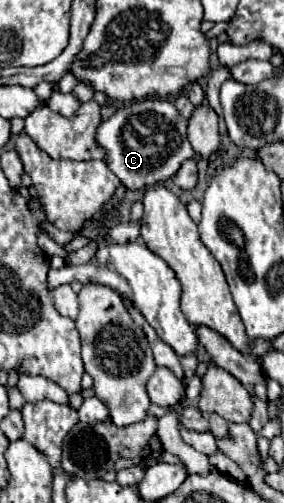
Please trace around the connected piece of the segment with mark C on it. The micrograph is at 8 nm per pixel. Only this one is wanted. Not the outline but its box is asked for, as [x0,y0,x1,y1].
[97,100,195,190]

